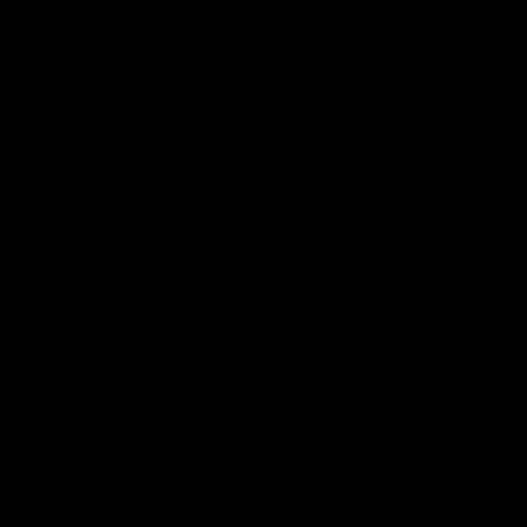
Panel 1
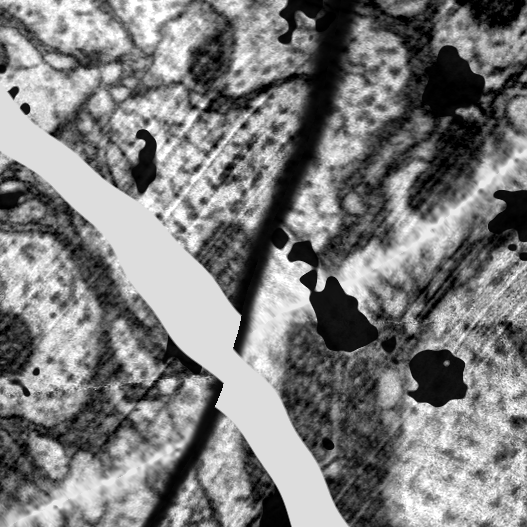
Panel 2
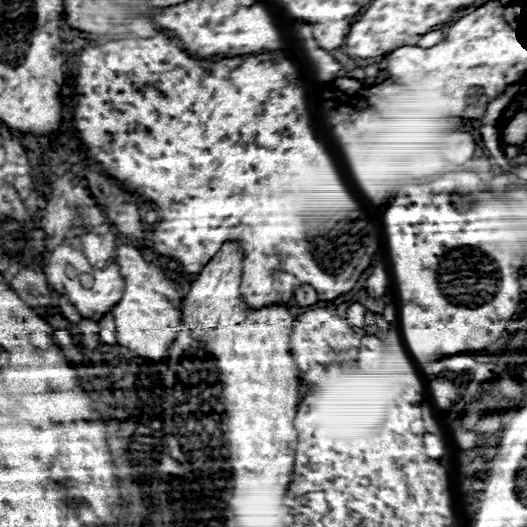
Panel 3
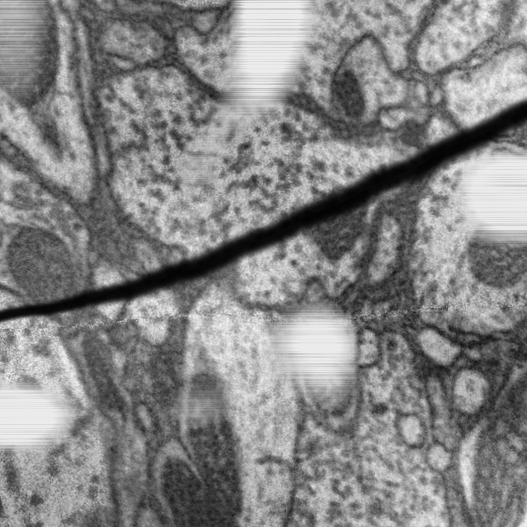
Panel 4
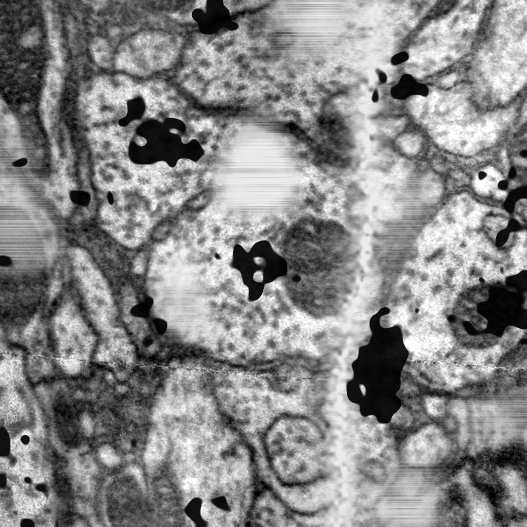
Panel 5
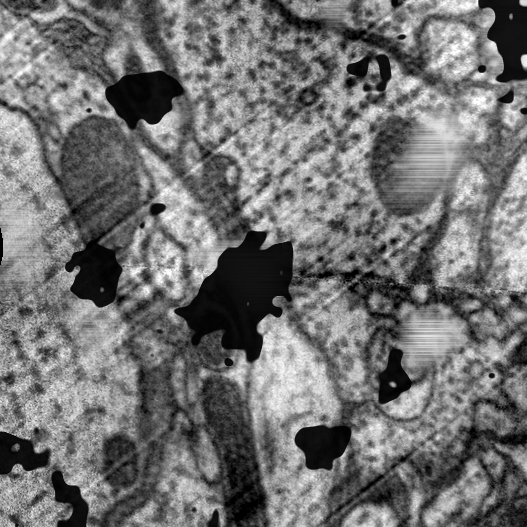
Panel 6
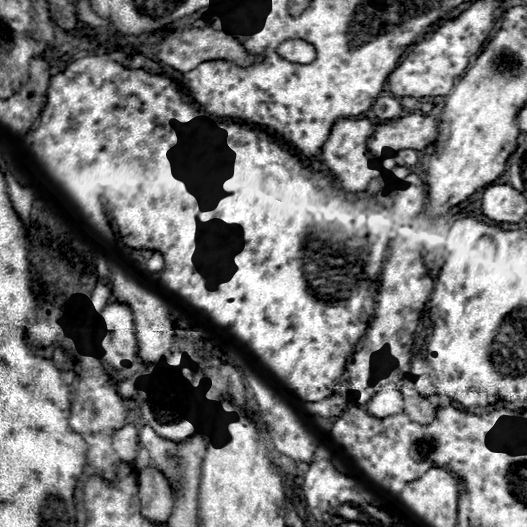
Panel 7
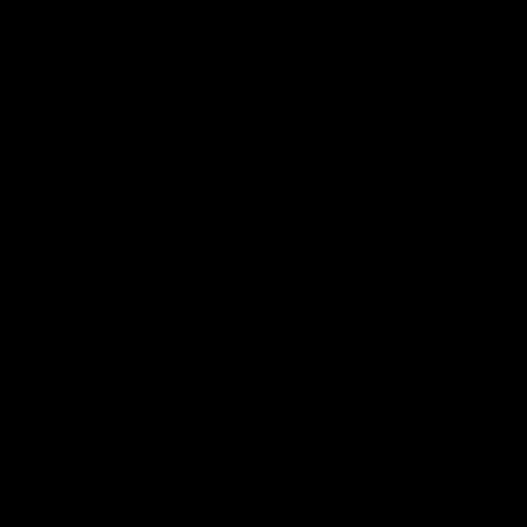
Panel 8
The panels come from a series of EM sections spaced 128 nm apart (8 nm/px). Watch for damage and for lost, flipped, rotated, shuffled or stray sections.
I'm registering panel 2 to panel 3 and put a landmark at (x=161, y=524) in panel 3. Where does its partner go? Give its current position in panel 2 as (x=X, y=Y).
(x=358, y=516)

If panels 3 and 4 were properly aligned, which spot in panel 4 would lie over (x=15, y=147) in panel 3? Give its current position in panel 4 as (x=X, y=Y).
(x=42, y=181)

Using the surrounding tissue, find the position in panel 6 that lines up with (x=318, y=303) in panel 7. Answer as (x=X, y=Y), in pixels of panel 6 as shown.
(x=395, y=205)

